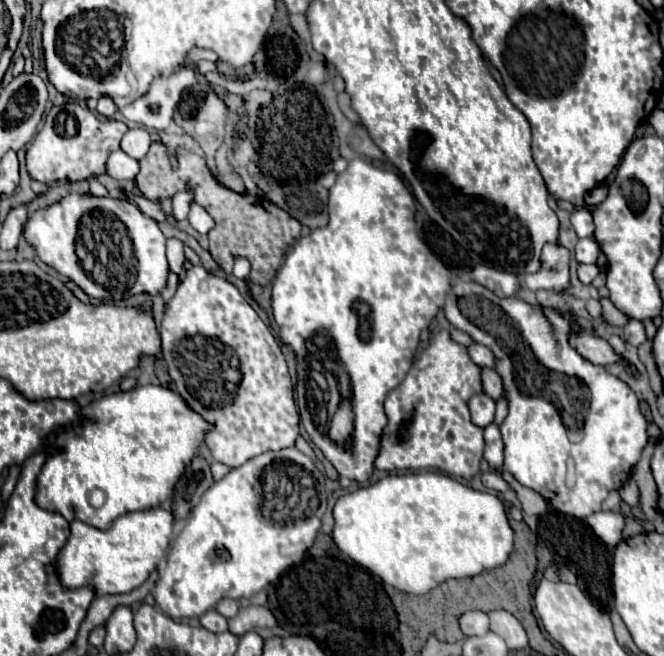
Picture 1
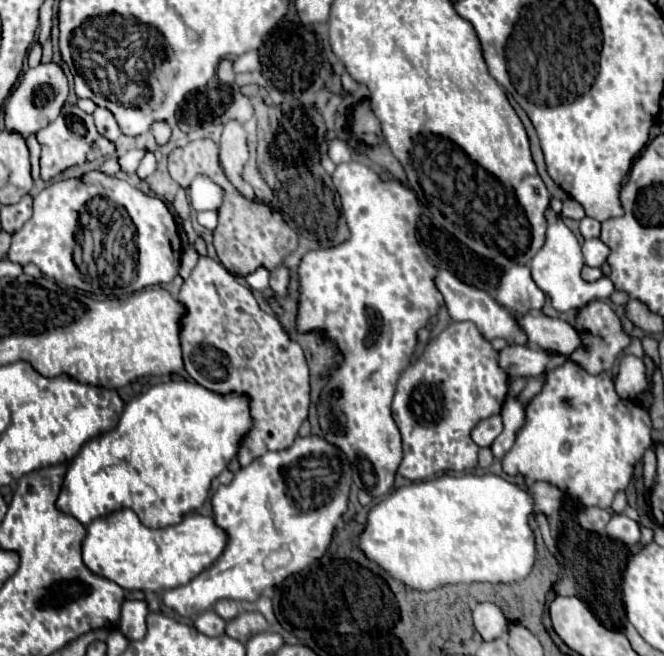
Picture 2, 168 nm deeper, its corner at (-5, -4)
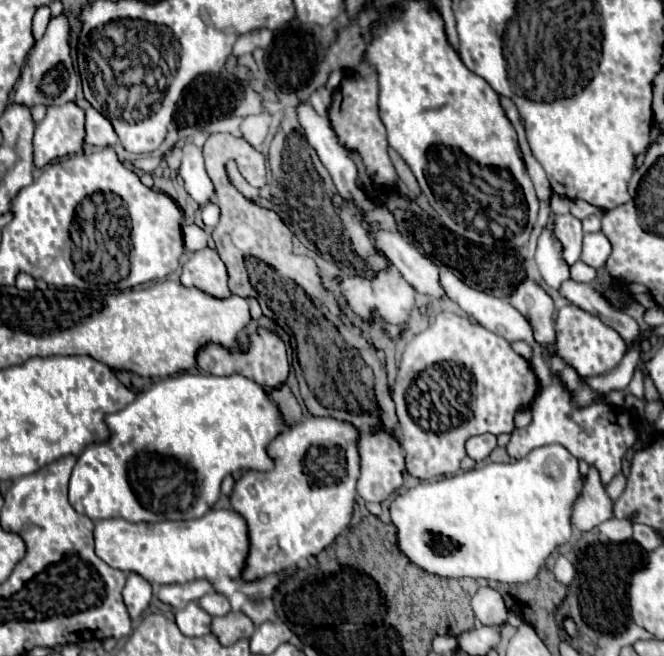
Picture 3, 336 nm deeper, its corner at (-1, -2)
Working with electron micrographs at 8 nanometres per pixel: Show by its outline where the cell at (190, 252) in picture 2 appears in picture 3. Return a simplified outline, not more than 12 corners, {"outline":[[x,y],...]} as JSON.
{"outline":[[184,225],[184,247],[194,253],[206,247],[206,233],[196,225]]}

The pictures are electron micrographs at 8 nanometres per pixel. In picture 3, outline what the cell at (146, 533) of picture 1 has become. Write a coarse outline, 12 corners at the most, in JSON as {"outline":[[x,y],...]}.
{"outline":[[232,509],[190,521],[102,519],[94,551],[152,585],[208,579],[270,597],[240,581],[248,529]]}

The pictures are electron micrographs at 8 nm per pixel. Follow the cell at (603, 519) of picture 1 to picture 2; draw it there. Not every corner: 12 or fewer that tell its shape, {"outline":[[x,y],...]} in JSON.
{"outline":[[624,515],[608,523],[610,537],[624,543],[638,543],[638,523]]}

